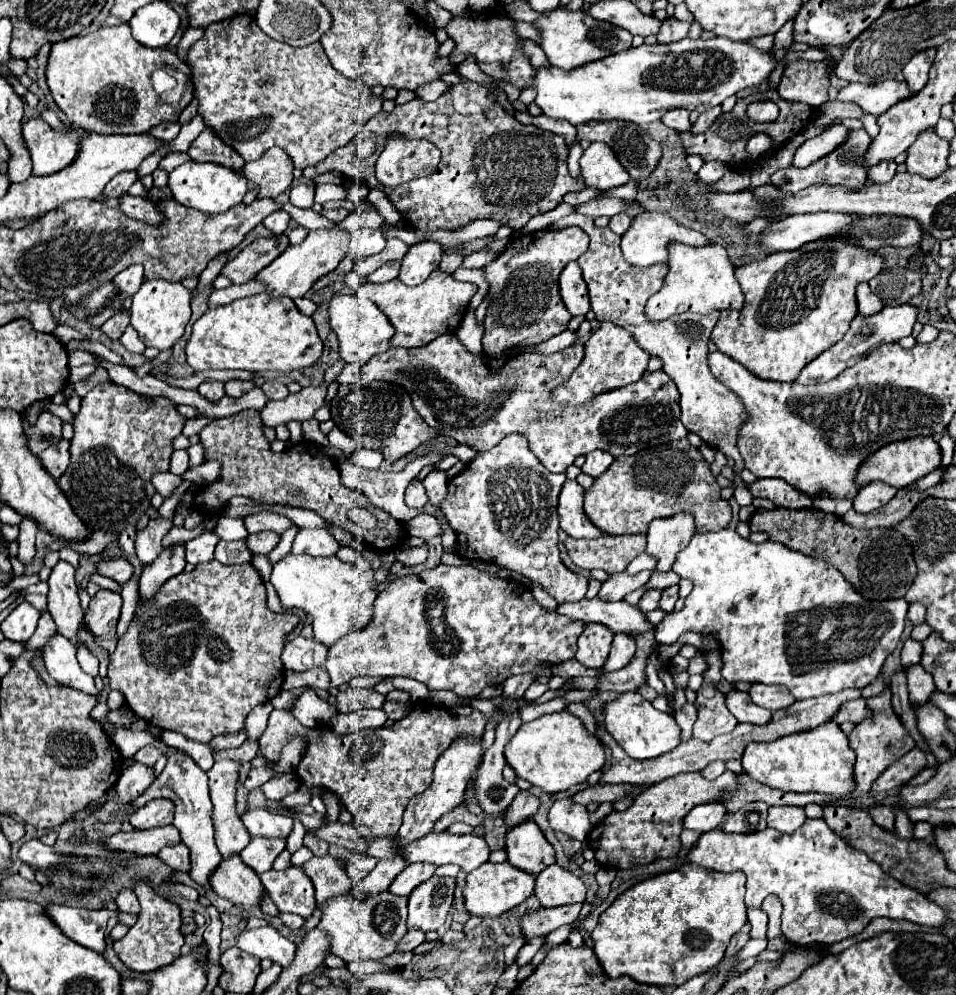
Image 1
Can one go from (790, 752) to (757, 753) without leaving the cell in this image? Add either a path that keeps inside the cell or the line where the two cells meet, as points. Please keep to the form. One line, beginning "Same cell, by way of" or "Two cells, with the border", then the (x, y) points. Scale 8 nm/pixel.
Same cell, by way of (773, 754)

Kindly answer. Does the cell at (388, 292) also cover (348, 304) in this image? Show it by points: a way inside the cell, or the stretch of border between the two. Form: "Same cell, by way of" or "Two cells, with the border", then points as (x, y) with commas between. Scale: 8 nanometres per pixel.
Two cells, with the border (355, 293), (358, 298), (368, 299), (377, 304), (380, 310), (386, 314), (392, 326), (396, 329), (395, 336), (391, 341), (391, 347)

